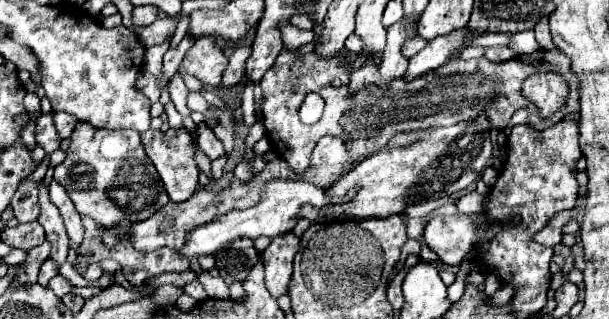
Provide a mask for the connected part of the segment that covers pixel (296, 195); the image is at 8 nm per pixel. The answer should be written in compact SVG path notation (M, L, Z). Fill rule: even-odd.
M268 180L262 188L262 196L260 196L260 202L256 206L246 208L246 210L232 210L232 212L222 214L220 218L212 220L210 224L196 228L188 236L184 246L178 250L178 254L186 256L188 260L194 260L200 256L214 256L218 250L222 250L224 246L228 246L230 242L234 242L236 238L242 238L242 236L258 238L258 236L284 234L296 226L298 212L304 204L312 204L312 206L322 208L326 204L350 202L354 198L356 198L356 190L350 190L346 196L336 198L336 196L326 196L326 190L322 190L320 186L314 186L310 182L304 182L304 180Z

